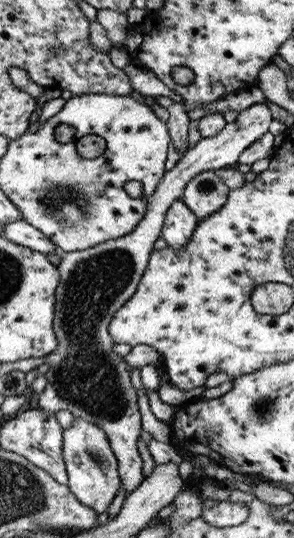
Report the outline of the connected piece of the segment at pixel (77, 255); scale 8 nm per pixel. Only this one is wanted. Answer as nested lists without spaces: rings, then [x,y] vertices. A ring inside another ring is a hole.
[[[255,103],[246,109],[237,112],[235,120],[225,123],[218,134],[210,138],[201,138],[195,145],[191,145],[176,161],[174,166],[165,172],[162,180],[149,197],[145,198],[146,208],[142,220],[138,222],[132,232],[97,244],[86,250],[76,250],[59,254],[59,262],[55,266],[58,271],[58,284],[56,285],[54,316],[52,330],[56,339],[56,346],[44,357],[47,365],[45,372],[46,384],[38,396],[38,409],[46,413],[56,413],[66,410],[75,418],[80,418],[102,429],[110,446],[110,451],[117,461],[117,473],[121,480],[120,490],[126,491],[126,496],[141,483],[140,473],[142,460],[136,449],[136,440],[141,433],[141,418],[136,405],[136,390],[129,380],[129,366],[120,355],[112,352],[113,340],[108,334],[108,323],[113,314],[134,294],[140,277],[144,274],[152,244],[161,234],[164,217],[173,201],[181,198],[182,191],[188,181],[205,170],[218,170],[228,168],[238,160],[240,153],[260,138],[268,129],[271,121],[270,110],[265,103]]]

